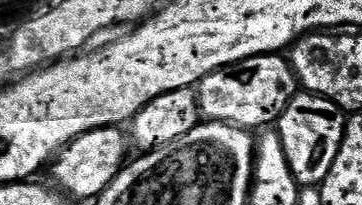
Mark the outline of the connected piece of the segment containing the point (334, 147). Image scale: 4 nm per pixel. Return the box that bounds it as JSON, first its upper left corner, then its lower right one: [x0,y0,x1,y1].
[278,91,345,189]

